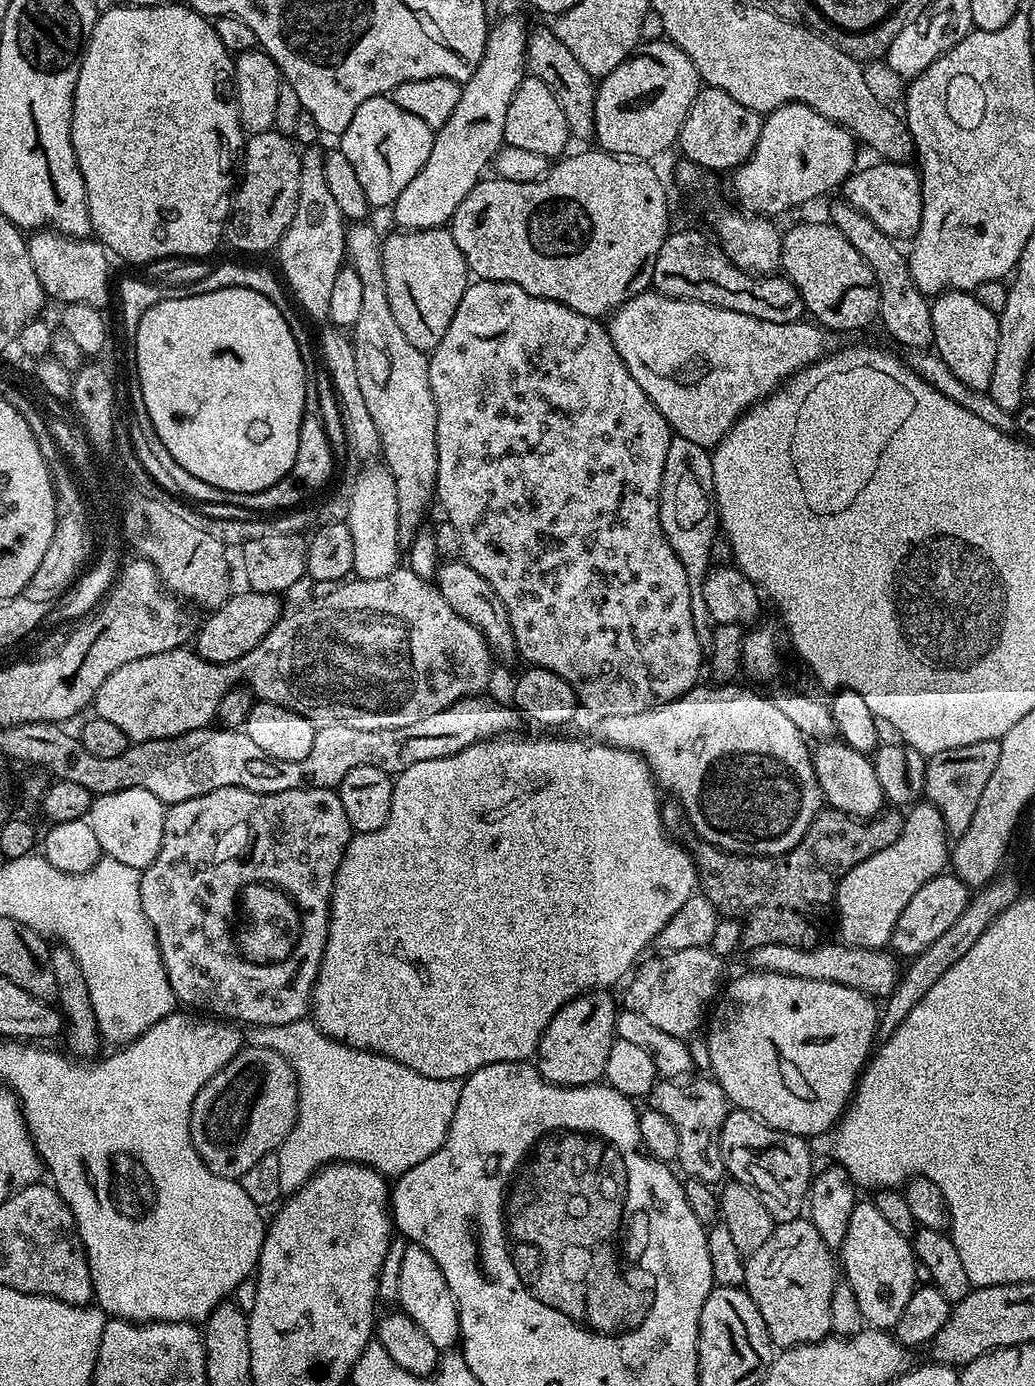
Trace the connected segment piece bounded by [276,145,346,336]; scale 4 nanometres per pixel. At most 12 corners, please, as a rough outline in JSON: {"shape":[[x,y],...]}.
{"shape":[[323,149],[301,151],[298,206],[276,247],[318,336],[346,260],[344,215]]}

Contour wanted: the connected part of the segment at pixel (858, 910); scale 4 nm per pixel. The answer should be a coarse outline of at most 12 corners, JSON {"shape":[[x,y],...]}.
{"shape":[[933,804],[836,887],[839,939],[883,949],[906,902],[950,864]]}

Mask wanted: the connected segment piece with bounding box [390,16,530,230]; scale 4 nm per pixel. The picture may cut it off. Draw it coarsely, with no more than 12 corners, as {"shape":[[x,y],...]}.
{"shape":[[491,25],[478,70],[390,213],[442,228],[504,144],[529,25]]}

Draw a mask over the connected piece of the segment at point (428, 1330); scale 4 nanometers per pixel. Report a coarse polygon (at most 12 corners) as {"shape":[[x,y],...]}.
{"shape":[[403,1250],[398,1304],[436,1348],[459,1341],[460,1315],[434,1258]]}

